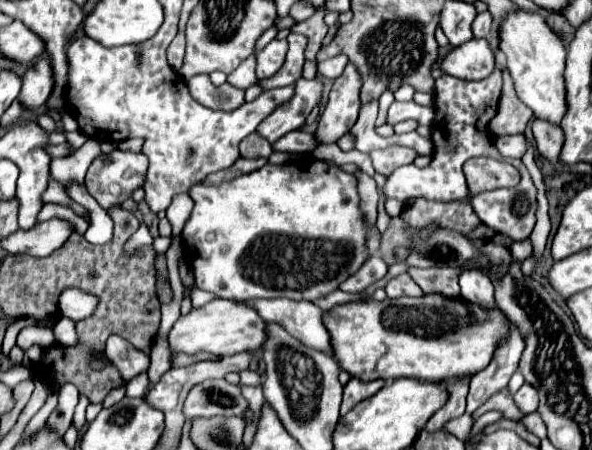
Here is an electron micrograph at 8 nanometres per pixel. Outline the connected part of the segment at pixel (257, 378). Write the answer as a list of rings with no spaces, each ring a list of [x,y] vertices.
[[[245,369],[239,373],[239,385],[251,385],[251,387],[257,387],[263,383],[263,373],[259,371],[251,371],[251,369]]]

